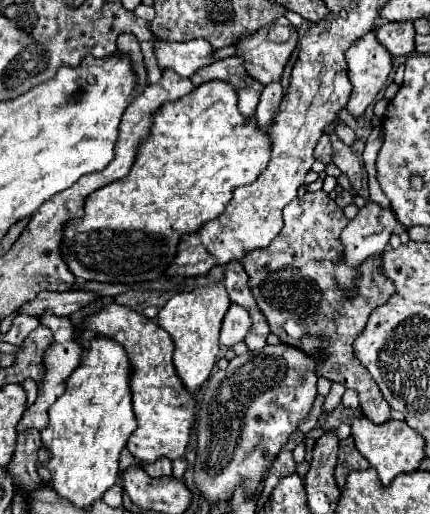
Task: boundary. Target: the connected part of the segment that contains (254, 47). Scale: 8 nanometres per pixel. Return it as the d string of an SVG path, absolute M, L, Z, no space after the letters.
M280 18L278 24L288 26L292 30L290 38L286 42L272 42L268 38L268 26L266 26L264 30L258 30L254 36L250 34L248 38L242 38L236 44L236 48L238 48L236 54L244 58L244 66L246 66L248 74L262 84L280 82L284 66L288 64L288 60L298 44L296 28L286 18Z

